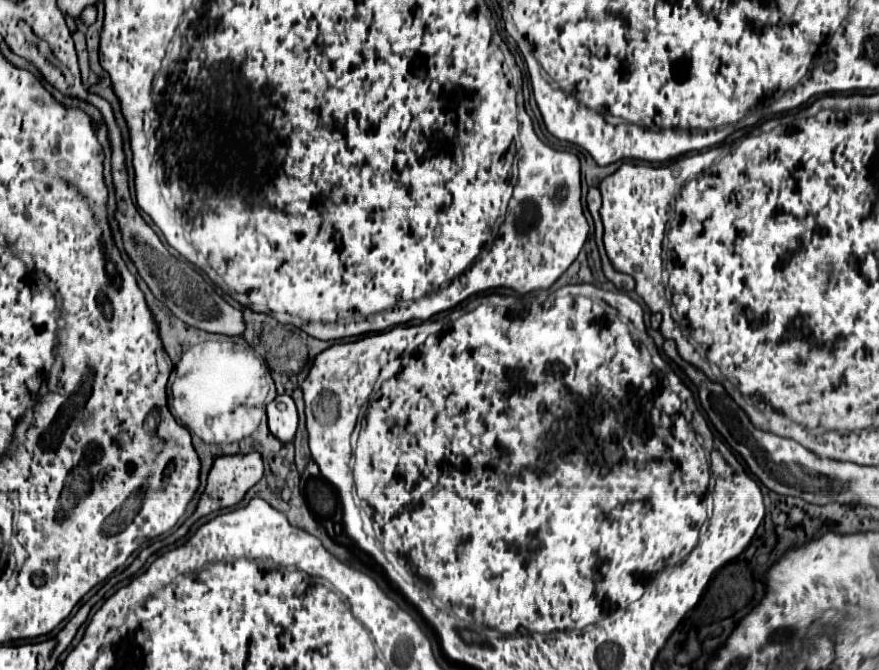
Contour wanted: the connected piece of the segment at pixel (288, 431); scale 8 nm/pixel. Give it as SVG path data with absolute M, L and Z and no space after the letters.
M276 396L268 404L268 428L280 442L292 442L298 428L298 410L290 396Z

